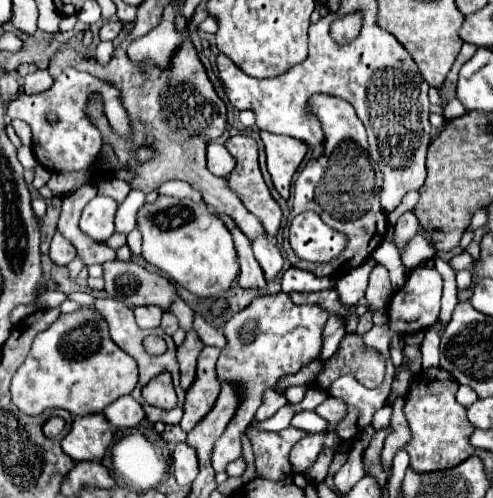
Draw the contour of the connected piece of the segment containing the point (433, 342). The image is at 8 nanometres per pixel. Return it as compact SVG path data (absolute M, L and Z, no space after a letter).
M433 326L425 332L421 354L423 354L423 368L439 366L439 334L433 330Z

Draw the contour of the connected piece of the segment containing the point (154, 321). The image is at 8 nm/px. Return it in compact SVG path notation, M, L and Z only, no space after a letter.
M141 306L135 308L135 322L139 328L157 328L161 322L161 308L157 306Z

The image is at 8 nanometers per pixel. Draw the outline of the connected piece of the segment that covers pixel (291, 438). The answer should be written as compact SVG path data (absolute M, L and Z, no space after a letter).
M250 426L245 433L253 444L257 476L273 482L287 476L287 470L289 470L287 460L289 460L291 446L309 434L297 428L285 428L277 434L265 434Z

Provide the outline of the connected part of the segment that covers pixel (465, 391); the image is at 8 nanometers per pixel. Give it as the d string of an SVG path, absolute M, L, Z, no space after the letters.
M459 386L459 390L457 390L457 400L459 400L463 406L471 406L471 404L477 400L477 394L475 394L469 386Z

